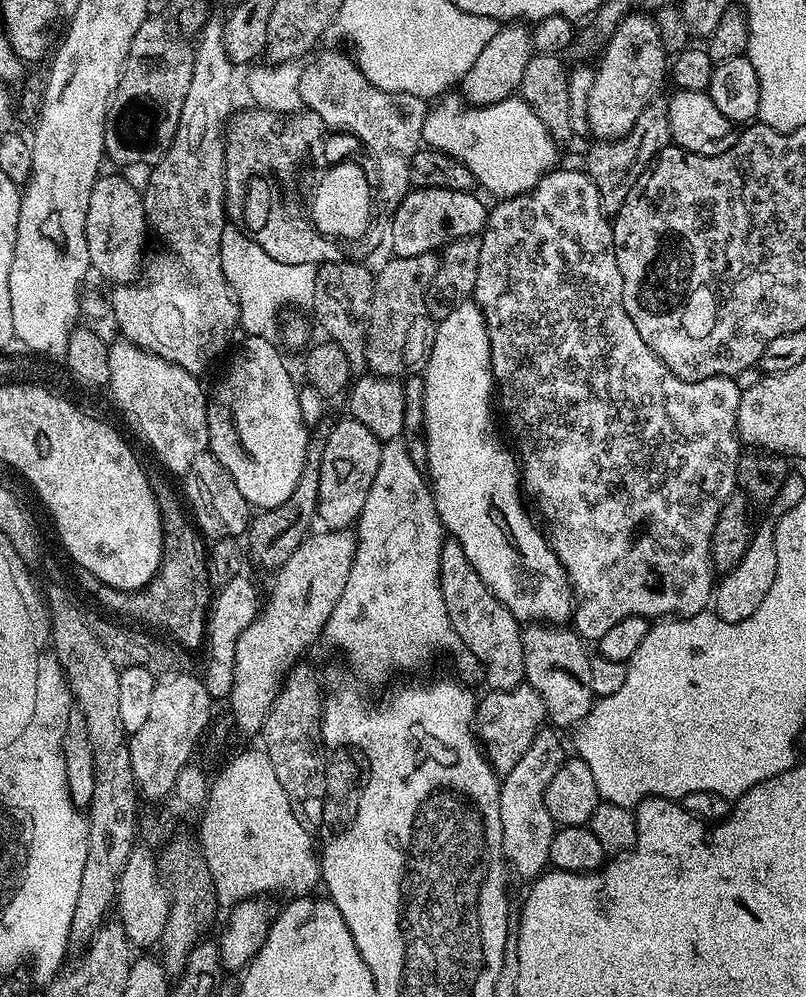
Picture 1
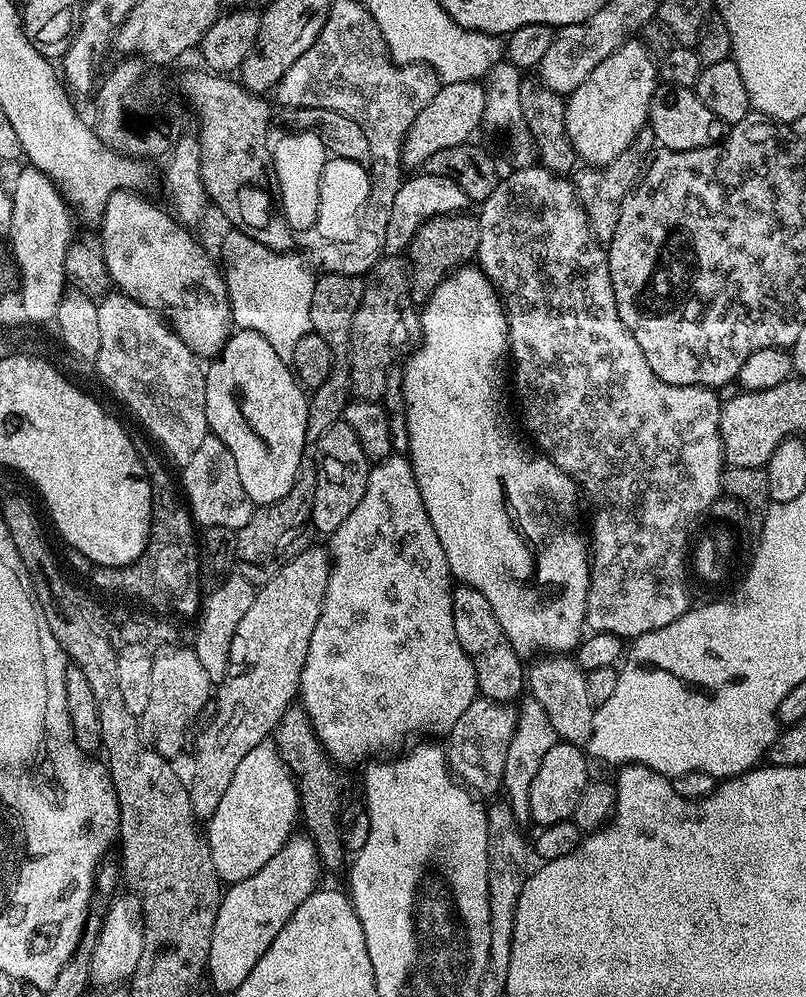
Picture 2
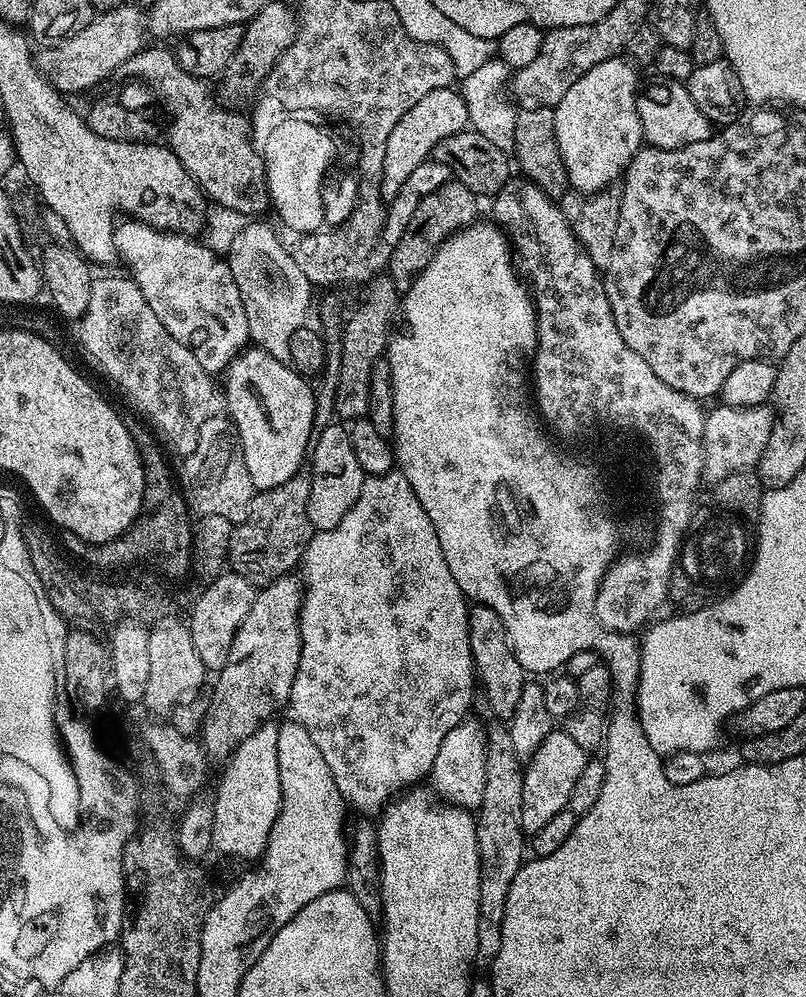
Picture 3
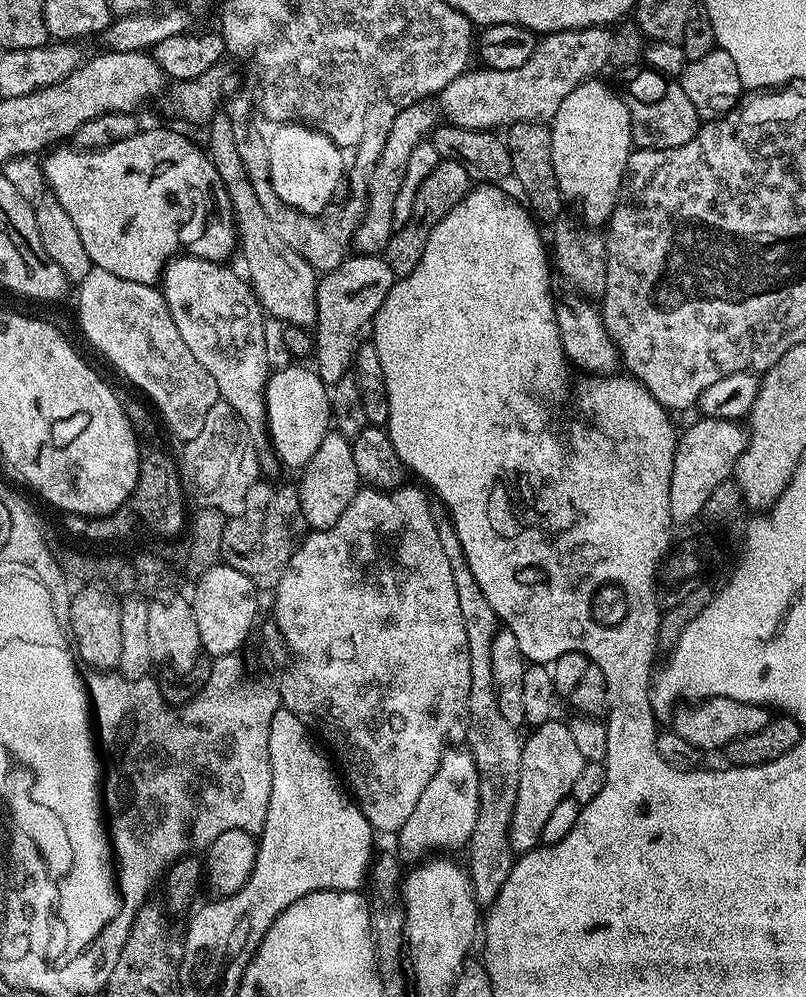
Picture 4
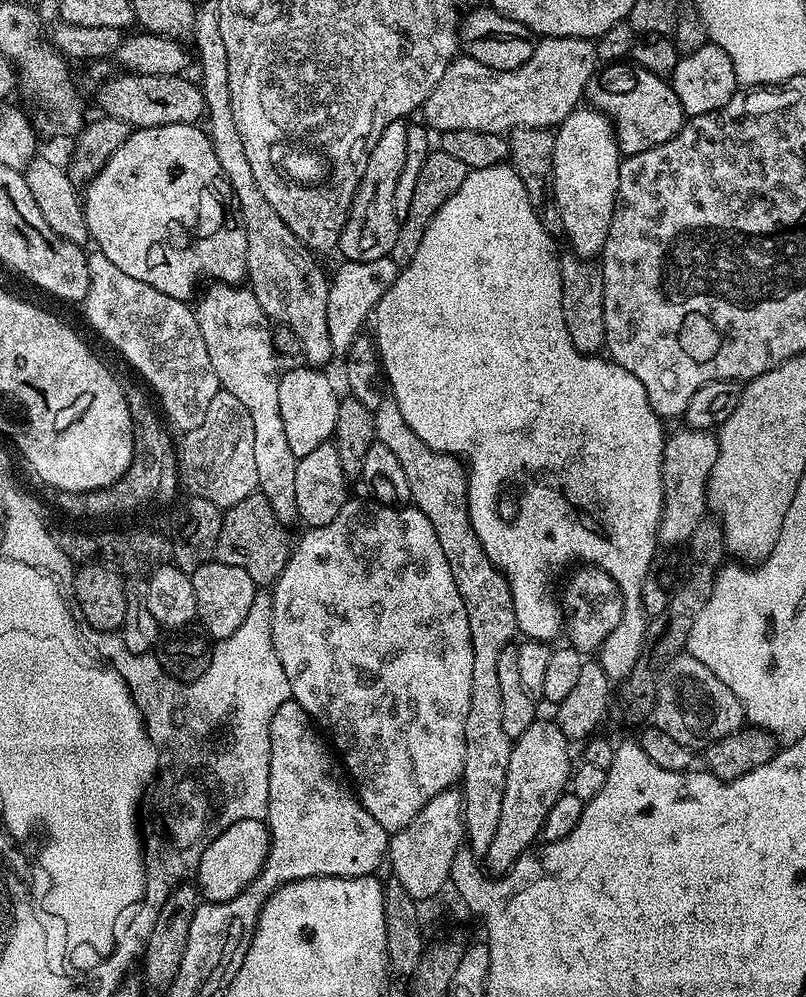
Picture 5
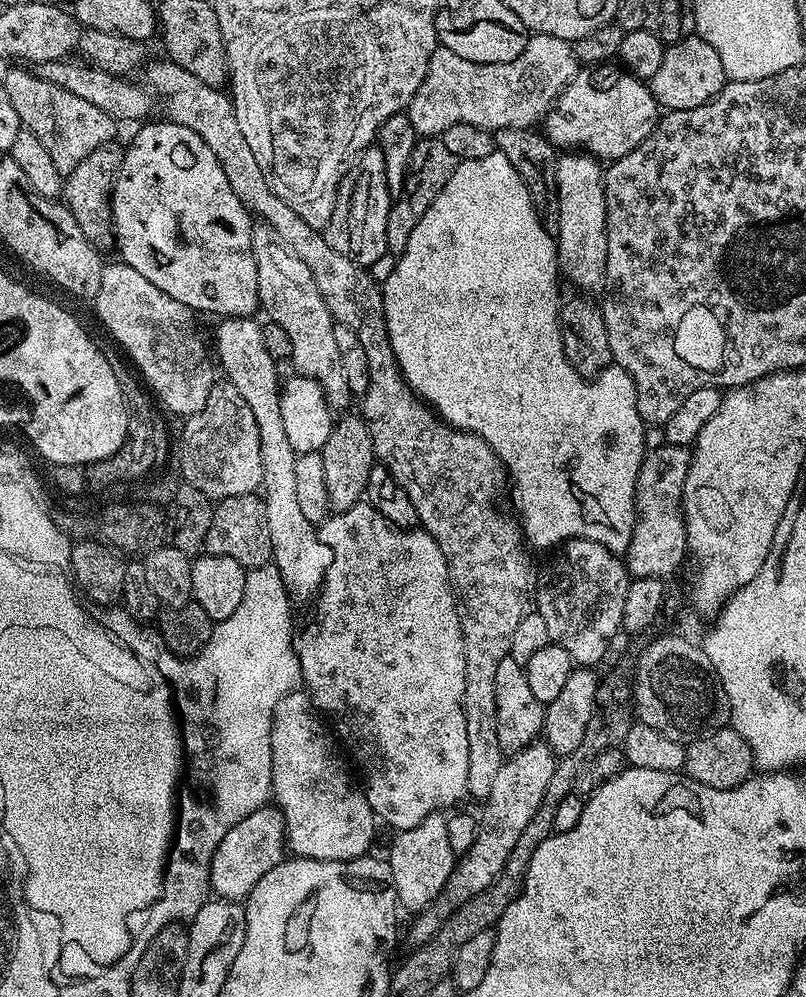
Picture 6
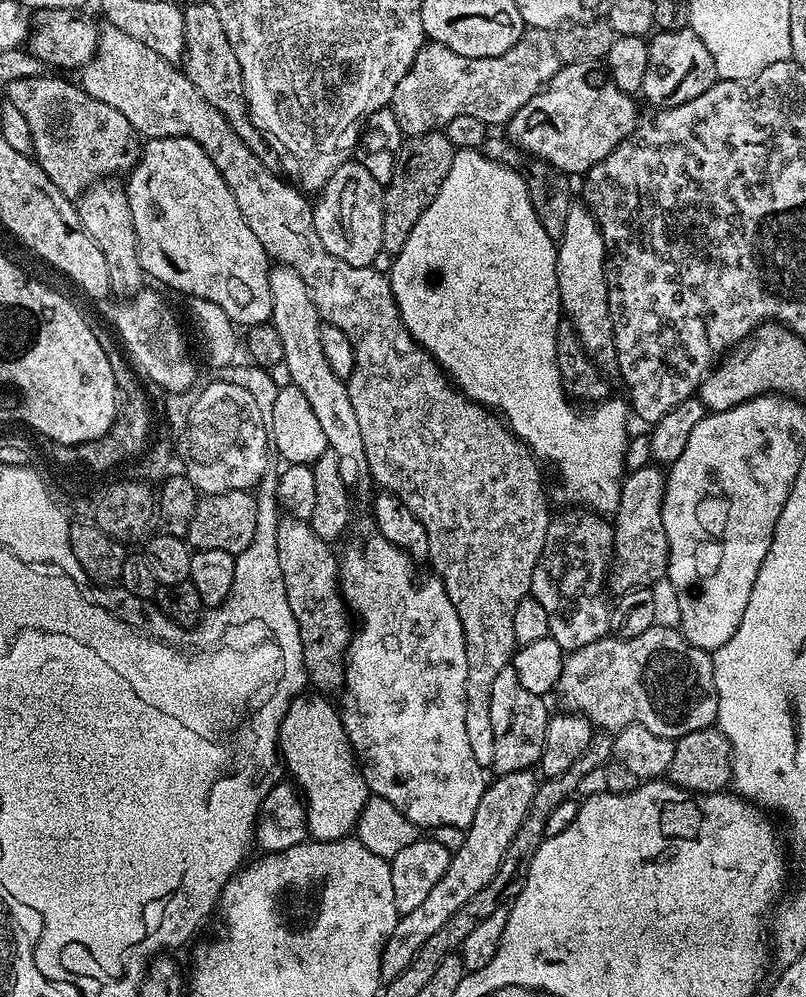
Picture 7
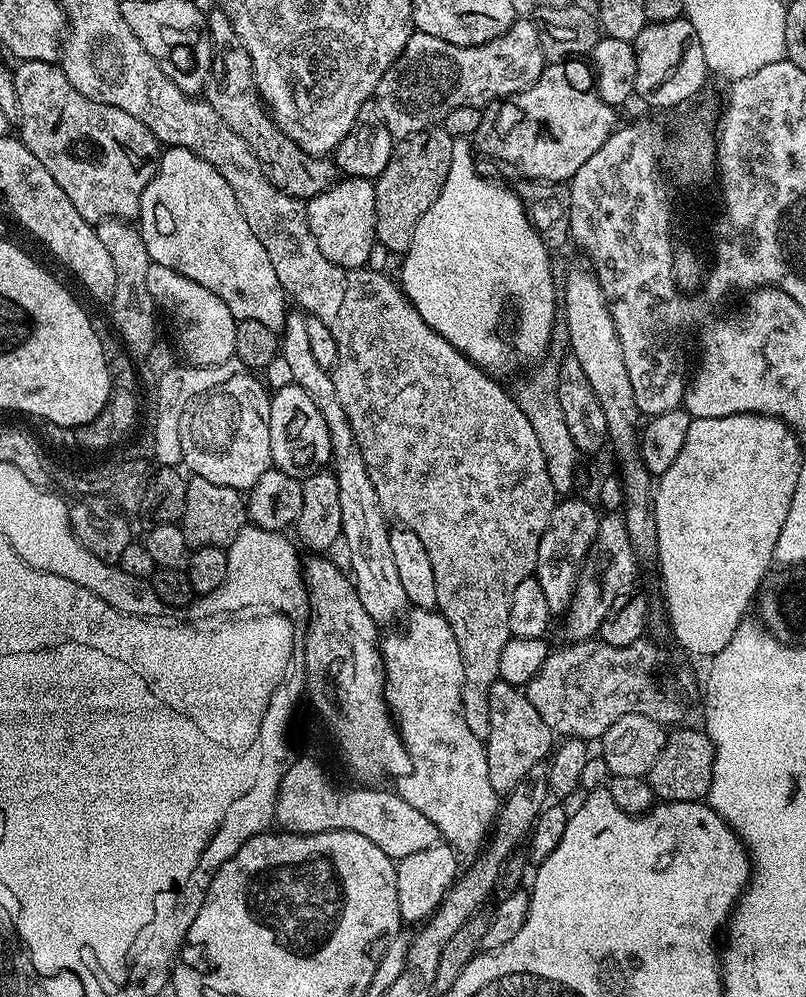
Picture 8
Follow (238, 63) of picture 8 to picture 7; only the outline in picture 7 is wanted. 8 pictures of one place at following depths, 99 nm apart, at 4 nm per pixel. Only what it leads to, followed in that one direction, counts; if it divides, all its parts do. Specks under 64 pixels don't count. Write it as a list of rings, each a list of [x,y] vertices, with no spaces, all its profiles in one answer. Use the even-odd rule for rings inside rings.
[[[211,2],[204,4],[183,5],[184,9],[184,58],[182,70],[194,82],[198,94],[230,122],[230,126],[259,160],[267,161],[268,144],[263,132],[260,132],[252,124],[248,113],[248,103],[244,93],[244,79],[242,78],[242,66],[238,66],[238,58],[230,46],[230,38],[226,38],[226,29],[222,27],[222,18],[218,18],[218,10],[214,10]]]

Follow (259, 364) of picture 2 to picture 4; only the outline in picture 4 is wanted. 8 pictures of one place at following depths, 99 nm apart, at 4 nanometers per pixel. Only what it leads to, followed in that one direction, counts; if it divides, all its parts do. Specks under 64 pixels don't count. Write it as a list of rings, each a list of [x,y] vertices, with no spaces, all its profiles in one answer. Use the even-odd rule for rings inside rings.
[[[308,366],[275,369],[264,387],[270,447],[285,469],[303,469],[310,458],[314,458],[314,450],[318,450],[322,438],[330,430],[328,388],[320,380],[317,371],[304,367]]]

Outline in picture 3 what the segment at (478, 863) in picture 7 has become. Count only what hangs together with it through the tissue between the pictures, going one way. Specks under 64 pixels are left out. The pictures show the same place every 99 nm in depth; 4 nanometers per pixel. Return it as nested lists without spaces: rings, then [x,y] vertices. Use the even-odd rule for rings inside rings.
[[[553,730],[542,742],[542,746],[538,746],[538,750],[527,757],[522,782],[522,826],[525,833],[536,833],[554,814],[568,808],[570,796],[585,763],[585,748],[574,742],[571,732],[559,730]]]

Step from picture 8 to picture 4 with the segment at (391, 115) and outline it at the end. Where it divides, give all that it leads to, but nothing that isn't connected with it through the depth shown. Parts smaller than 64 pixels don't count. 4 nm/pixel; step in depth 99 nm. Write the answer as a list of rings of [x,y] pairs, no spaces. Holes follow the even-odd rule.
[[[607,27],[547,33],[537,43],[530,59],[514,70],[487,66],[480,66],[477,72],[465,70],[439,92],[439,111],[447,123],[457,128],[504,130],[527,120],[551,121],[570,90],[599,77],[600,71],[609,67],[611,41],[612,32]]]

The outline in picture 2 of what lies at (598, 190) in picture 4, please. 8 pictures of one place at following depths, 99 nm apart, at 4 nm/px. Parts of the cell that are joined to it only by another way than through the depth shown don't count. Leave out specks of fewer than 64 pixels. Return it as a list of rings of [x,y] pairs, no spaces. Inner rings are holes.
[[[627,40],[610,58],[598,62],[594,70],[567,97],[566,134],[574,146],[577,157],[585,165],[599,166],[614,162],[648,122],[650,102],[658,87],[658,64],[643,42]]]

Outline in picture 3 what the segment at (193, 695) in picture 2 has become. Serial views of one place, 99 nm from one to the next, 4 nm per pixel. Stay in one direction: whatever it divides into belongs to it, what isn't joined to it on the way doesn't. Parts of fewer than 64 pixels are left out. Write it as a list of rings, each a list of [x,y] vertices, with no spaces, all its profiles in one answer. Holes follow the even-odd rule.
[[[164,620],[161,624],[151,625],[148,641],[150,642],[150,682],[146,682],[147,702],[156,711],[164,711],[176,701],[188,699],[188,696],[199,697],[204,684],[206,670],[198,650],[194,650],[194,638],[187,623],[181,620]]]

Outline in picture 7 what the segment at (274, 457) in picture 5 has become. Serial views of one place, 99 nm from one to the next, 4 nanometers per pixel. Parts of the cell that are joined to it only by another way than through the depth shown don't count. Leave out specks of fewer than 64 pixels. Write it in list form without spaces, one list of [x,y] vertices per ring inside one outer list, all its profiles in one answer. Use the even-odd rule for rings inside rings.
[[[285,515],[277,519],[278,566],[282,566],[282,582],[286,586],[286,602],[294,610],[298,634],[302,642],[302,658],[307,683],[324,694],[332,694],[344,682],[344,666],[353,625],[348,625],[350,613],[340,592],[340,566],[333,545],[314,534],[311,523]]]

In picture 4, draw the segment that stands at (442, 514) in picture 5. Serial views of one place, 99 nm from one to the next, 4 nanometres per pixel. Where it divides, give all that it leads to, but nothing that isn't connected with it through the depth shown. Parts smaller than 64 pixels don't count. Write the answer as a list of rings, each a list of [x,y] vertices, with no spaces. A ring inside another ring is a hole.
[[[451,522],[440,524],[440,541],[446,558],[450,558],[450,570],[454,570],[454,586],[458,590],[458,606],[462,610],[462,622],[466,622],[466,642],[470,650],[470,698],[468,699],[468,735],[466,747],[471,752],[478,766],[478,822],[474,822],[474,834],[468,839],[466,853],[468,864],[466,871],[472,881],[472,892],[476,903],[490,906],[498,898],[502,886],[506,886],[506,878],[510,878],[510,870],[514,863],[514,853],[510,846],[510,818],[514,818],[514,802],[518,802],[518,778],[522,770],[522,736],[519,736],[517,725],[506,722],[502,718],[502,710],[498,710],[498,694],[494,686],[494,670],[490,666],[490,642],[498,630],[498,621],[490,602],[478,590],[478,582],[474,582],[474,574],[470,574],[468,563],[464,561],[462,546],[458,542],[458,534]]]

